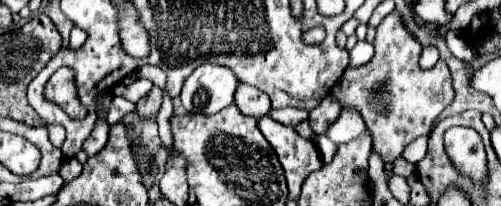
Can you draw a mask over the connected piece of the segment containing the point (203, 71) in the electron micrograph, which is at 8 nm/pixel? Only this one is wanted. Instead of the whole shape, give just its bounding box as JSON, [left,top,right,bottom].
[182,64,238,114]

